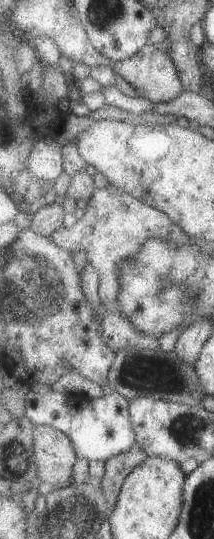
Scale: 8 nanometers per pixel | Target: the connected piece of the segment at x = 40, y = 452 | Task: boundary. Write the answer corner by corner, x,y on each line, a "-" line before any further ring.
36,425
34,453
42,481
57,488
72,484
78,453
67,433
49,425

